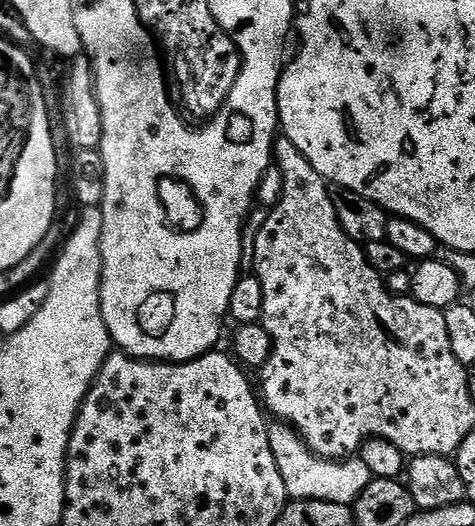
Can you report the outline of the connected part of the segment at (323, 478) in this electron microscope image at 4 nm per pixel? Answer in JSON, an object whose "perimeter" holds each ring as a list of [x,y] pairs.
{"perimeter":[[[275,424],[270,427],[269,444],[273,448],[273,460],[277,460],[277,472],[281,472],[281,480],[285,480],[288,499],[351,506],[373,480],[369,468],[365,468],[359,457],[352,456],[346,460],[320,458],[286,424]]]}

